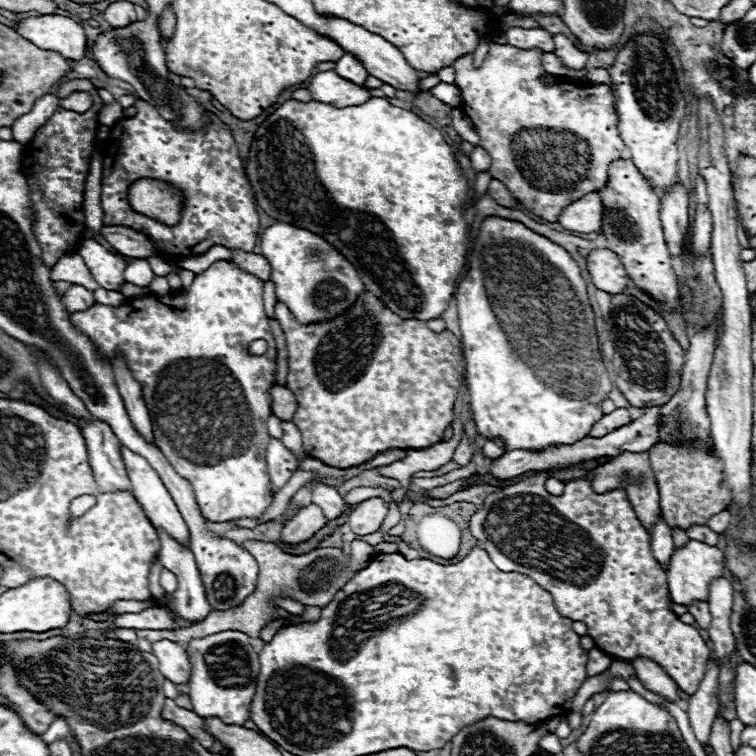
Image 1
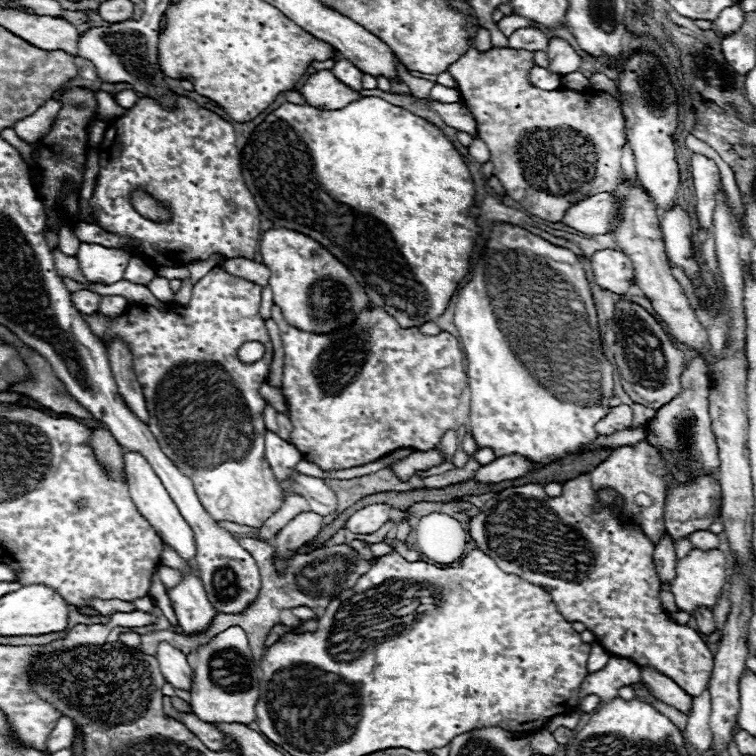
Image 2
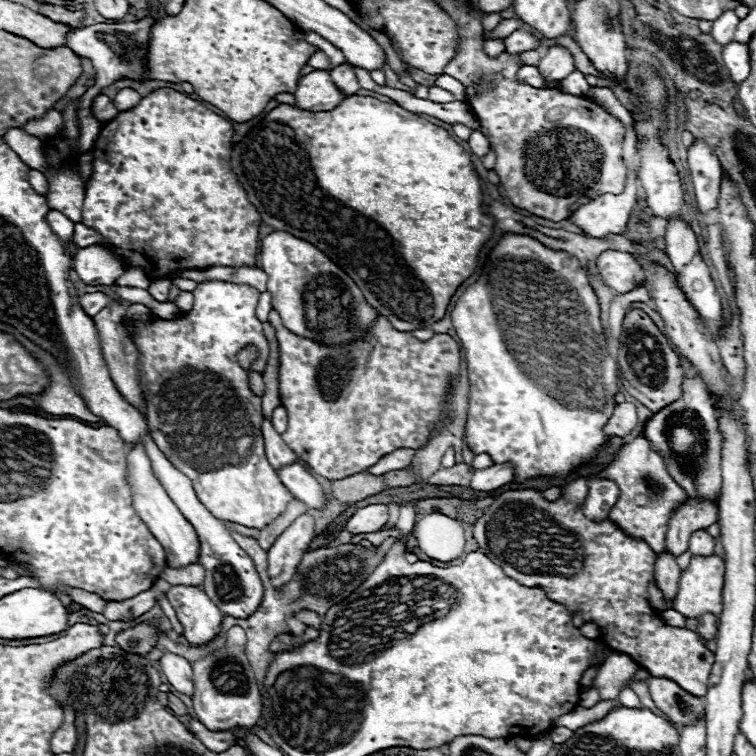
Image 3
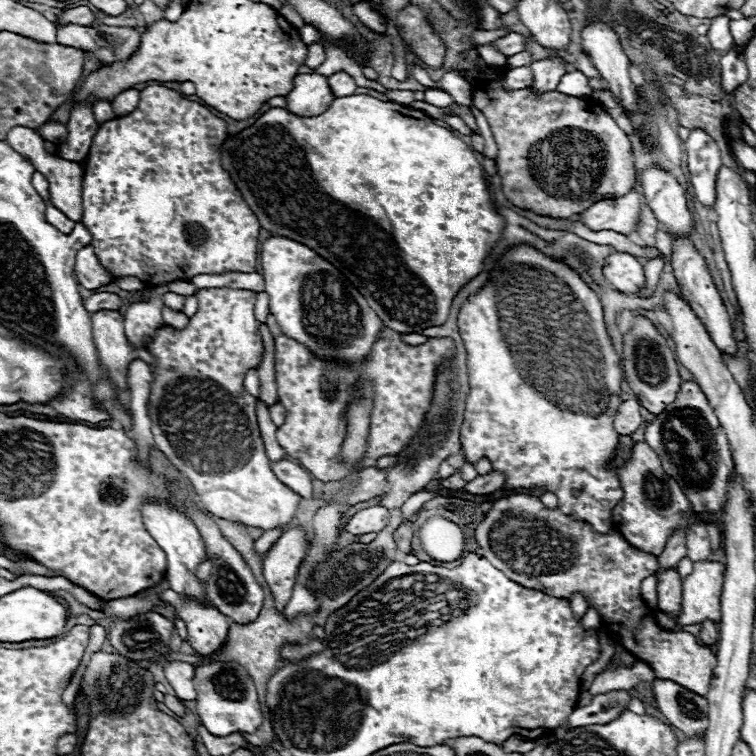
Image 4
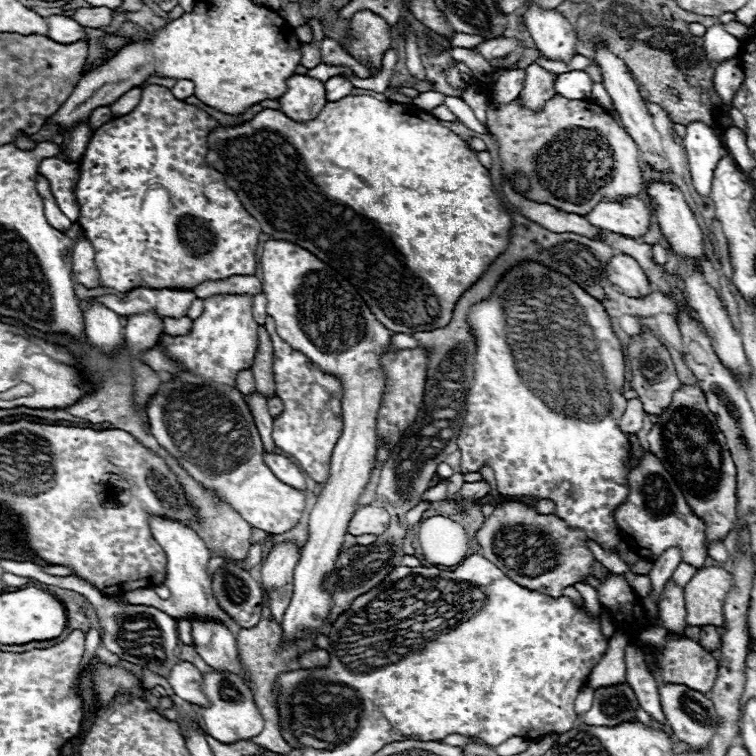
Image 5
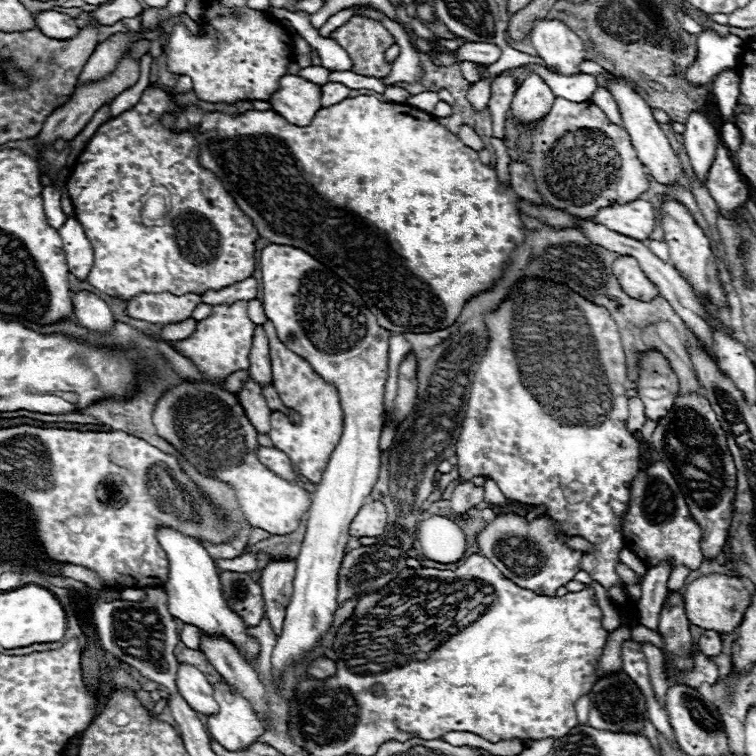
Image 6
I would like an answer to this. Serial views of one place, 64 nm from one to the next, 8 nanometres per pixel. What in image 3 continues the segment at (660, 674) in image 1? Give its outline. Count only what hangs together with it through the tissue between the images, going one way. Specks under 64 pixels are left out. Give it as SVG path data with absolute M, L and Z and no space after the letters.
M650 676L646 682L648 682L654 704L664 712L664 716L672 724L690 726L690 722L704 718L704 700L702 698L692 696L690 692L682 690L676 682L672 682L668 678Z

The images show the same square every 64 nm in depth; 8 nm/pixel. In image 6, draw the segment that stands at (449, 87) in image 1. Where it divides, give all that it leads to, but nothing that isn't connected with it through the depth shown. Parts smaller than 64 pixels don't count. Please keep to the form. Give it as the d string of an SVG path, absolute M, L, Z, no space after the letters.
M420 92L420 94L410 96L410 98L406 100L408 106L414 106L414 108L418 108L418 110L426 110L428 114L434 110L434 106L436 106L438 102L440 102L440 98L438 98L436 92Z

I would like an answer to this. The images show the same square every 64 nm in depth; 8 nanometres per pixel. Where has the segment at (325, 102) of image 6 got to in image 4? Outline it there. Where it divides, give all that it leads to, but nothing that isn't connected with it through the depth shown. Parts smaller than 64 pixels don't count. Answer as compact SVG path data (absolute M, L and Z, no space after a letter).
M336 72L328 78L330 82L330 90L334 94L334 98L342 98L346 94L354 94L356 90L356 82L352 80L352 76L348 76L346 72Z

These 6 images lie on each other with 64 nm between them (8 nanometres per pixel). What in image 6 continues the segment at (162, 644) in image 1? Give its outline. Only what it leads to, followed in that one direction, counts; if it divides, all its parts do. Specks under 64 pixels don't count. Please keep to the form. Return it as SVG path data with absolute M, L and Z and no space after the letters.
M180 664L176 684L192 710L204 716L218 712L218 704L214 700L214 688L200 670L196 670L190 664Z

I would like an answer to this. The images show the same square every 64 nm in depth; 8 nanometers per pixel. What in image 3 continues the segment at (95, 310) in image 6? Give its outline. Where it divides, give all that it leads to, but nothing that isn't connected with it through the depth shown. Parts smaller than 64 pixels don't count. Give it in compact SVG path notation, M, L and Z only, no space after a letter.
M112 302L112 306L100 310L96 316L92 316L92 320L94 320L96 332L98 332L98 338L100 338L100 348L102 348L104 362L106 362L106 366L108 366L108 372L110 372L110 376L112 376L118 392L120 392L132 406L140 406L142 412L144 412L146 406L144 406L142 392L140 392L140 386L138 386L138 380L136 380L138 348L136 348L134 342L128 338L128 332L126 332L126 326L124 326L126 308L128 308L126 302Z

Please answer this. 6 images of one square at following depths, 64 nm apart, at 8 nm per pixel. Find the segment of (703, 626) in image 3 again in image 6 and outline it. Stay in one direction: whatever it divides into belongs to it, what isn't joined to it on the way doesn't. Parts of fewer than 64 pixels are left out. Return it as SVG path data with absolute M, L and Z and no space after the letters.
M704 630L700 640L698 640L698 646L700 646L702 654L712 658L712 656L718 656L722 652L722 638L714 630Z

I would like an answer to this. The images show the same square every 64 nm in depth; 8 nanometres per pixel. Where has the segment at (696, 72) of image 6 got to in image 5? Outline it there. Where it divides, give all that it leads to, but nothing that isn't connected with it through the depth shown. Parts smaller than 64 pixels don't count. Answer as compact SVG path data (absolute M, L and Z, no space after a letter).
M716 24L716 26L708 28L702 38L704 38L706 60L710 64L720 64L720 62L726 62L730 58L736 58L740 54L742 40L738 40L732 34L728 34L722 28L722 24Z

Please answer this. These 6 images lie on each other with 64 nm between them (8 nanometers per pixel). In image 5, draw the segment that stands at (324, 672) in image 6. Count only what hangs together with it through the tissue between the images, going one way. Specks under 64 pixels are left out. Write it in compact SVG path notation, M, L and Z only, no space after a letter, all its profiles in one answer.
M320 648L316 652L306 652L304 656L298 658L298 666L302 666L302 668L320 668L320 666L328 666L328 664L330 664L328 652L324 652Z

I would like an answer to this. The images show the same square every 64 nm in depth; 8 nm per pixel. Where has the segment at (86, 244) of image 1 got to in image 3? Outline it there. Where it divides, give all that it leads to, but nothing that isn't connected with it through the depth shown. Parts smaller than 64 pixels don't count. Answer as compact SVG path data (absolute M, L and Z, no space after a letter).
M88 246L76 252L74 270L88 286L110 286L124 274L124 264L102 246Z

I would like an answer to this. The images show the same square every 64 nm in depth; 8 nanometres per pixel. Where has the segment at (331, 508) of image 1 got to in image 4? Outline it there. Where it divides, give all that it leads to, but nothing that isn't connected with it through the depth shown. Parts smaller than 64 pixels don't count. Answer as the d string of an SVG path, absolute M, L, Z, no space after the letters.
M282 458L278 462L270 462L270 468L274 470L276 478L282 484L290 486L302 498L312 498L312 478L310 478L310 474L302 466L294 464L294 462L286 460L286 458Z

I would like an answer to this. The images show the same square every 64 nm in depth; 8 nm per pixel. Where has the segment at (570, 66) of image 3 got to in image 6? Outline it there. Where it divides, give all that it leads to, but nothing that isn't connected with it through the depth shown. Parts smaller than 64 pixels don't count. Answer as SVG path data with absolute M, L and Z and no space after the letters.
M530 72L522 86L516 90L508 116L520 124L536 124L548 114L554 98L556 96L552 94L550 86L538 74Z

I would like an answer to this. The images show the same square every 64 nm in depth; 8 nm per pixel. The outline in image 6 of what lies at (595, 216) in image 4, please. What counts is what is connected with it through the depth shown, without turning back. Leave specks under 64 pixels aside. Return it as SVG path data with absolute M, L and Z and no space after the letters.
M634 200L626 206L602 208L592 220L640 242L648 240L654 232L654 208L646 200Z

